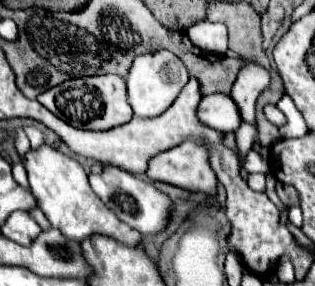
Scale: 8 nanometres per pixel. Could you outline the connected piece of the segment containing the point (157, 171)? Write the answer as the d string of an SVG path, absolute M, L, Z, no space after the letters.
M185 141L151 157L145 175L157 183L217 197L217 181L213 179L207 149L193 141Z

